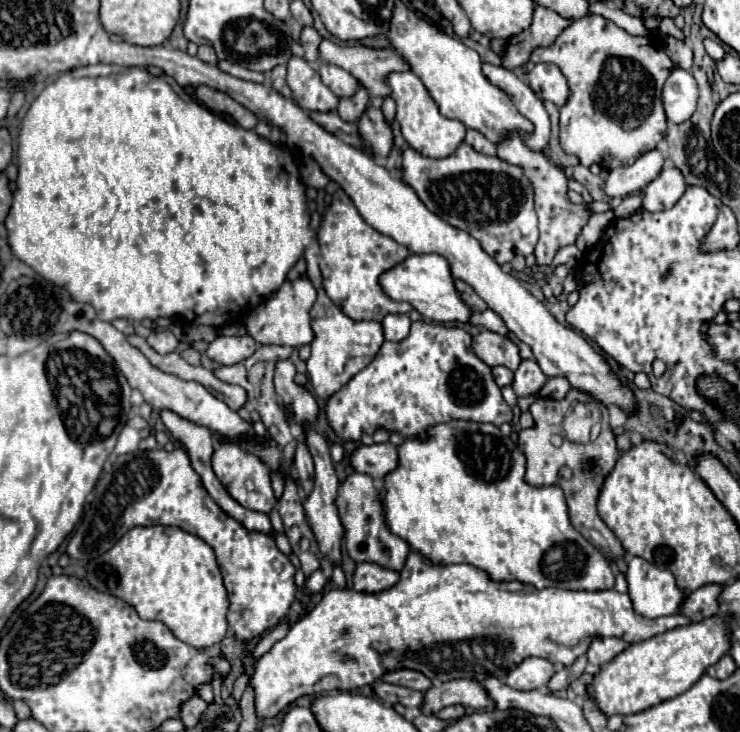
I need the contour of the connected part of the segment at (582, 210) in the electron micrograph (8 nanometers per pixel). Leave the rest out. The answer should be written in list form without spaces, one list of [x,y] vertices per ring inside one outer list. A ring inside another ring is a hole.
[[[510,132],[504,134],[504,138],[496,144],[496,152],[498,152],[498,158],[506,160],[508,164],[520,166],[524,170],[524,176],[530,180],[530,184],[534,188],[534,206],[536,206],[538,228],[540,228],[540,240],[536,244],[534,254],[536,254],[538,264],[550,264],[554,254],[560,248],[576,242],[576,236],[580,234],[582,226],[588,222],[592,212],[584,204],[572,204],[566,198],[566,180],[568,178],[564,176],[564,172],[560,168],[556,168],[554,164],[550,164],[548,158],[542,156],[540,152],[526,148],[516,134],[510,134]]]

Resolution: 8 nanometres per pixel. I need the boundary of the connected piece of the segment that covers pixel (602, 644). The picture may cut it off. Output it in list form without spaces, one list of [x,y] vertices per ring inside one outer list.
[[[598,638],[590,644],[586,658],[590,666],[602,666],[610,662],[614,656],[618,656],[628,644],[622,638]]]

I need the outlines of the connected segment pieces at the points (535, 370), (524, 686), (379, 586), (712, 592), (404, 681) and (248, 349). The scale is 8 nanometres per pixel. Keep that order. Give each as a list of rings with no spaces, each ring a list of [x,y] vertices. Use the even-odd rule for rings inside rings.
[[[522,360],[522,364],[516,370],[516,380],[512,382],[512,388],[516,396],[532,396],[538,394],[540,388],[546,384],[546,374],[538,368],[534,360]]]
[[[526,658],[516,668],[508,672],[508,684],[518,690],[538,690],[546,686],[546,680],[554,674],[554,668],[548,660]]]
[[[362,562],[354,572],[354,590],[358,592],[382,592],[398,582],[394,570],[386,570],[378,564]]]
[[[708,584],[694,592],[688,592],[680,604],[680,614],[690,622],[700,622],[708,616],[718,614],[718,592],[722,592],[722,586],[718,584]]]
[[[402,668],[402,670],[394,670],[394,672],[386,672],[382,676],[384,682],[390,682],[390,684],[398,684],[398,686],[406,686],[406,688],[412,688],[412,690],[420,690],[420,692],[426,692],[432,682],[422,674],[422,672],[416,672],[416,670],[408,670],[408,668]]]
[[[216,336],[206,350],[206,356],[220,366],[232,366],[250,358],[254,350],[256,344],[250,336]]]

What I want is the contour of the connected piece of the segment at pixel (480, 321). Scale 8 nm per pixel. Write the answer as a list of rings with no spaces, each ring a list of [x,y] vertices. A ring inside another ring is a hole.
[[[484,310],[484,312],[474,312],[470,316],[470,322],[474,326],[482,326],[486,330],[492,330],[492,332],[498,332],[498,334],[506,334],[508,328],[504,326],[502,318],[498,314],[494,314],[492,310]]]

